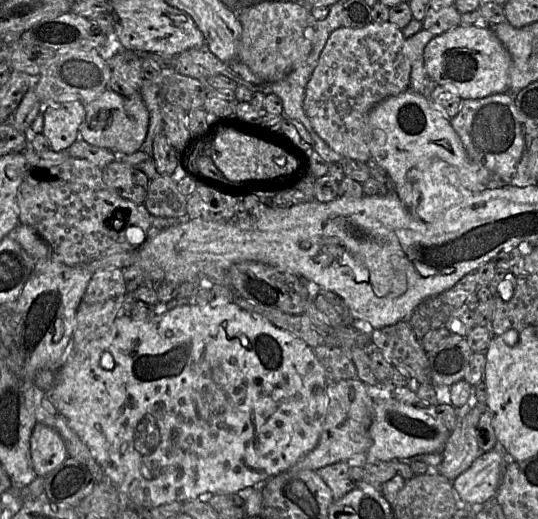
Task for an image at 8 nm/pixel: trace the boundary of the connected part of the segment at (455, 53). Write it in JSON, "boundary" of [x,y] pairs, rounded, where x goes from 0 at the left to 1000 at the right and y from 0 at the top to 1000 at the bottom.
{"boundary":[[[853,48],[823,66],[807,69],[788,94],[788,127],[794,148],[805,152],[812,166],[823,164],[842,171],[859,193],[942,179],[950,123],[948,104],[911,50]]]}

